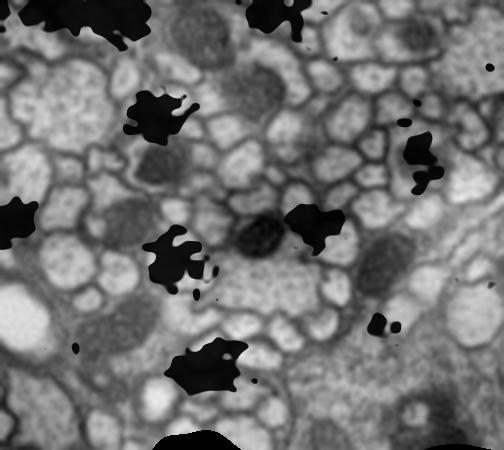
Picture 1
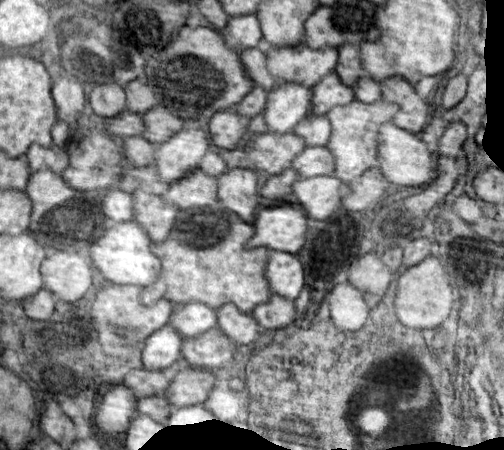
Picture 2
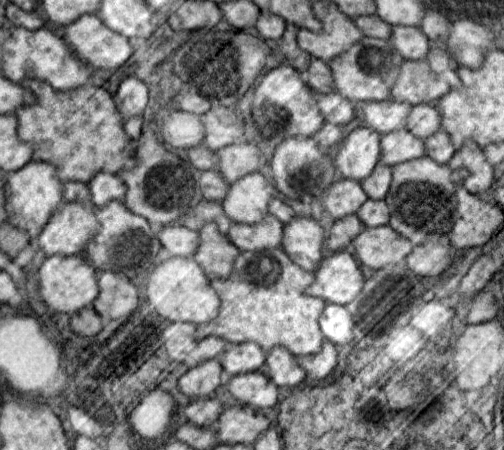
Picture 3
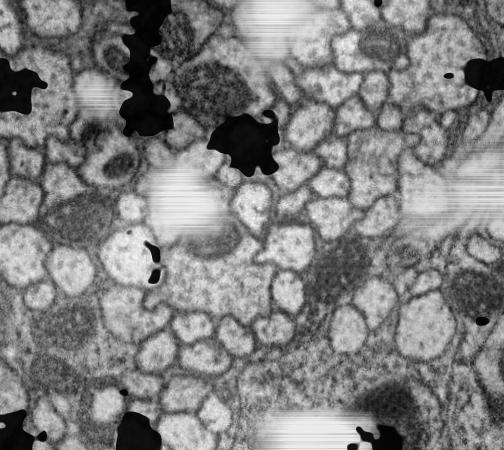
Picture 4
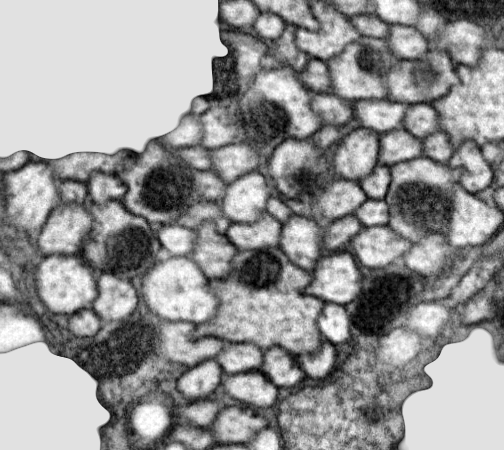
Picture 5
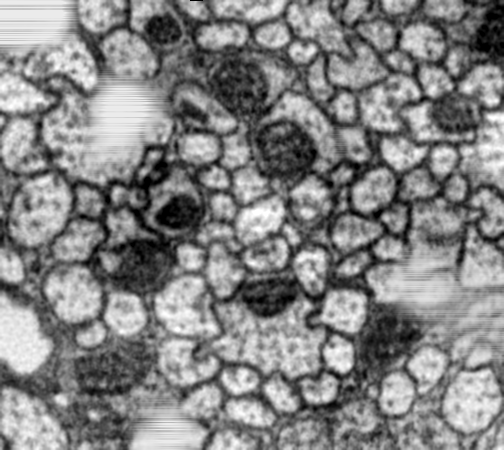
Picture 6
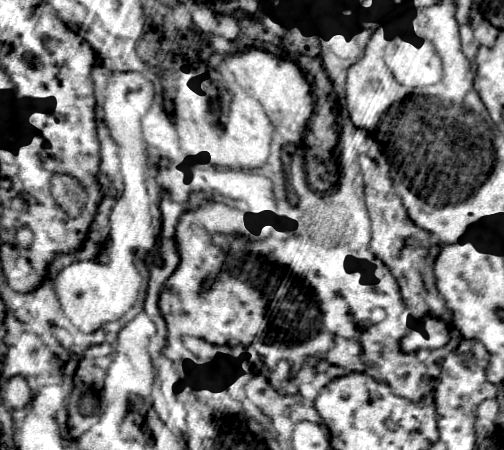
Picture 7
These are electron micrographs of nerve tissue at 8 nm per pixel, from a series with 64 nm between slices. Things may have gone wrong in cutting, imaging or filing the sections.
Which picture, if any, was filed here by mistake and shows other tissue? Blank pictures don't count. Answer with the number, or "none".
7

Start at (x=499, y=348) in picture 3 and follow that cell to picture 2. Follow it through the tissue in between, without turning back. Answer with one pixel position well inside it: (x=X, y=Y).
(x=423, y=296)

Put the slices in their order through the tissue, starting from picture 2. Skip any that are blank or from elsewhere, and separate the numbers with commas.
2, 4, 6, 1, 5, 3

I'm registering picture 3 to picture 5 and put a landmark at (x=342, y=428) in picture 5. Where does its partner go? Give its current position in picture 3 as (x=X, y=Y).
(x=342, y=428)

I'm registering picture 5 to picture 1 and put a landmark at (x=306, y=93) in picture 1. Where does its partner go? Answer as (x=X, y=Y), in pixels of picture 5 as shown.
(x=309, y=127)

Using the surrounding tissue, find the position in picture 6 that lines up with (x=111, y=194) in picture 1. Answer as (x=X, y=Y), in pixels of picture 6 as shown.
(x=131, y=232)

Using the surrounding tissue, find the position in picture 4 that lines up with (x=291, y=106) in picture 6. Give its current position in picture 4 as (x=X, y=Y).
(x=223, y=49)

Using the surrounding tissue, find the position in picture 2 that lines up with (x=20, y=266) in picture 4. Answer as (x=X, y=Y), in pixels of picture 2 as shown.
(x=17, y=276)

